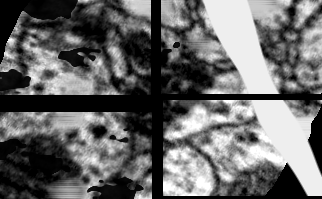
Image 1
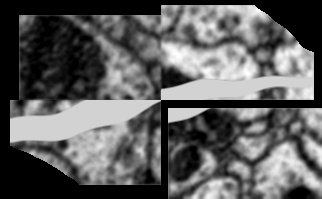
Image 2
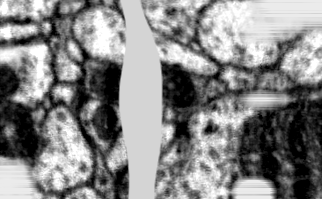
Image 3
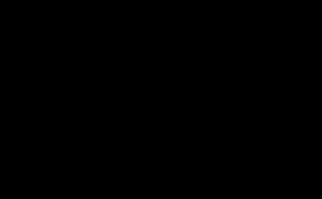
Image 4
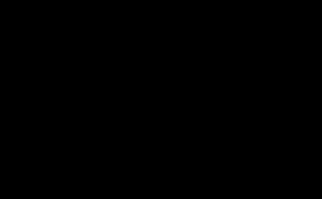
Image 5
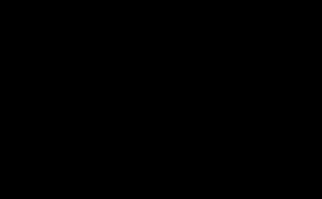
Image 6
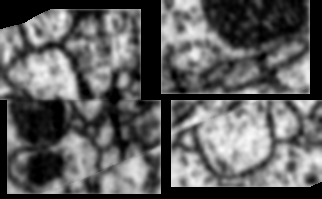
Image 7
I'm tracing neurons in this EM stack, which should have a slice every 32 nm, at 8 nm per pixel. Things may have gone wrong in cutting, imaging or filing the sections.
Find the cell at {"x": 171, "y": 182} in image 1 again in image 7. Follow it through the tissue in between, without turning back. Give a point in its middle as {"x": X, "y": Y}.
{"x": 235, "y": 136}

